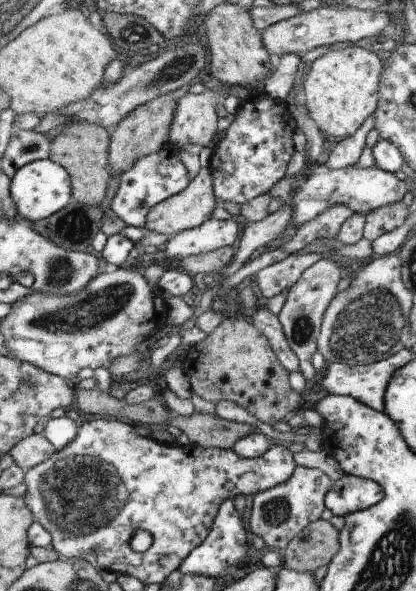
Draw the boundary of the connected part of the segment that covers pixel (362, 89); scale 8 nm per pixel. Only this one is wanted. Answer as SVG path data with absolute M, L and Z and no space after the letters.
M354 45L344 49L328 51L325 55L312 62L311 68L305 79L304 91L306 96L307 111L322 132L333 137L351 137L368 120L368 117L375 113L380 102L380 81L384 61L375 53L375 46Z

